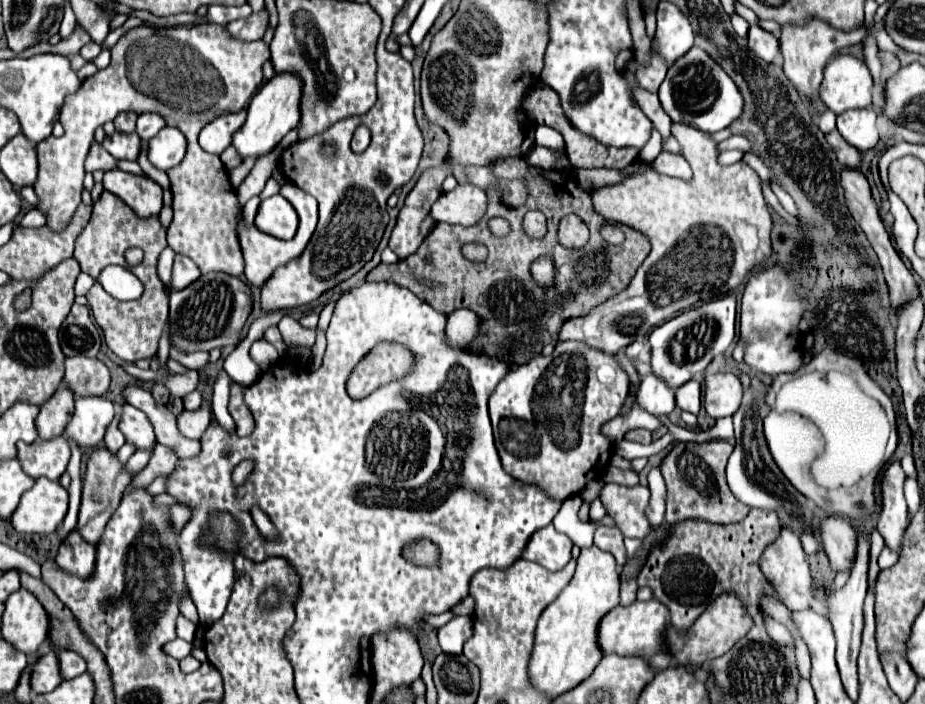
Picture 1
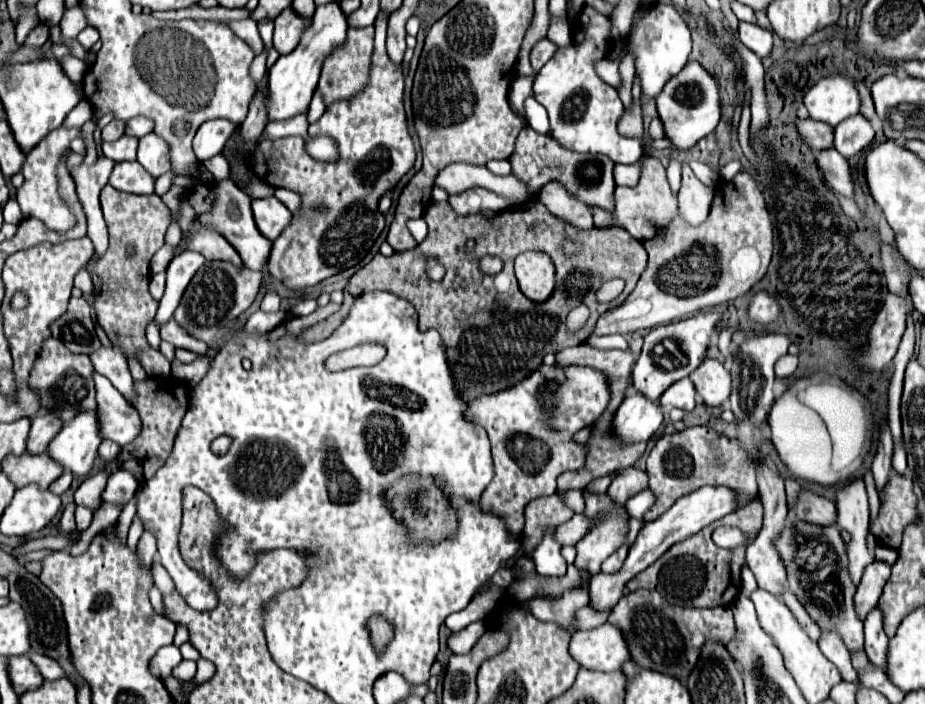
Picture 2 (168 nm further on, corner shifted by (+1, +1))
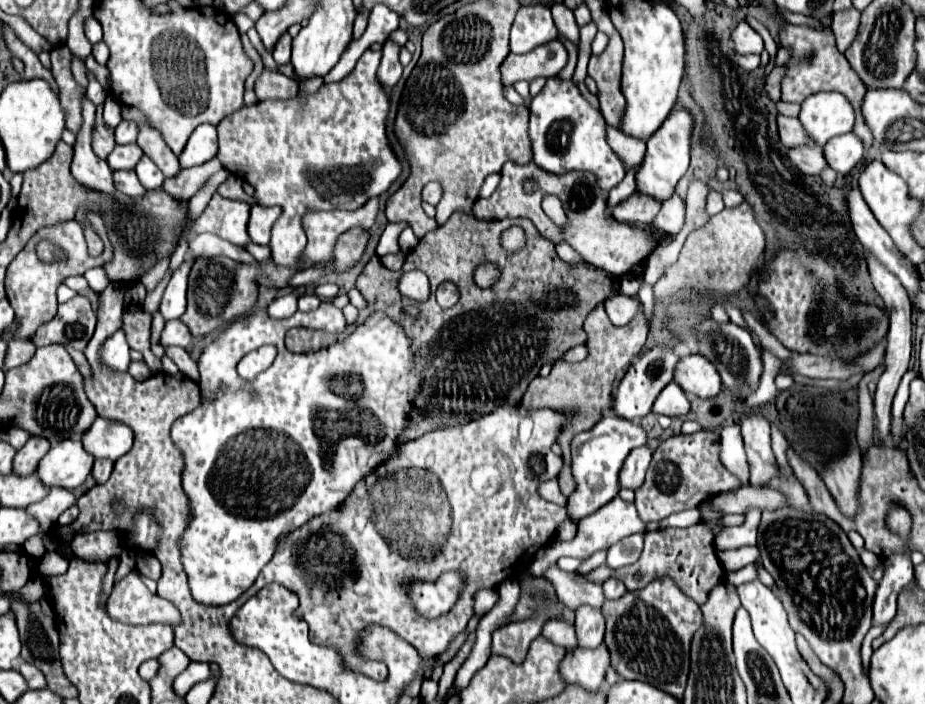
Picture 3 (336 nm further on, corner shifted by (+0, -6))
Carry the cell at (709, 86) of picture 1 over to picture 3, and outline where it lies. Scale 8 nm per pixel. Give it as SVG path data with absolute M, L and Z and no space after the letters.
M679 106L673 108L673 112L667 116L663 126L647 140L647 154L641 162L641 168L637 172L637 192L649 194L657 200L667 200L679 178L687 172L689 168L689 158L691 158L691 136L693 136L693 114Z

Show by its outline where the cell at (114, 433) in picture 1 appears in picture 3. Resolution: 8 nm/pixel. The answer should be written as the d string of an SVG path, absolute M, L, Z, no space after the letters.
M101 458L101 460L95 460L91 474L93 474L93 478L97 480L97 484L103 484L103 482L109 478L111 470L113 470L113 462L107 460L107 458Z

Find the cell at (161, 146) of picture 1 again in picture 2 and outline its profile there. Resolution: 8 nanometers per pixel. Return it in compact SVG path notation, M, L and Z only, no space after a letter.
M150 133L144 135L138 143L138 163L152 175L160 177L170 169L170 153L164 139L158 139L158 135Z

